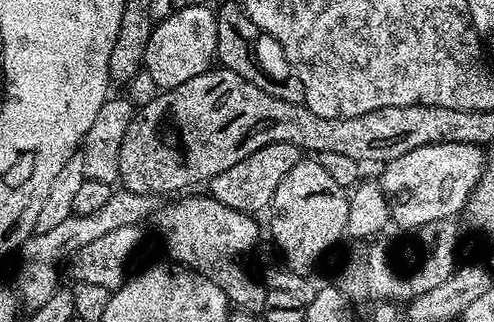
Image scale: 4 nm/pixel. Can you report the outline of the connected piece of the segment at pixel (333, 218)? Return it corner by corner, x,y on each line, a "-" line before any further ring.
312,156
305,157
282,179
278,189
274,191
270,215
272,214
272,238
280,249
283,265
289,266
294,272
311,275
316,261
346,234
346,212
348,211
348,194
345,187
339,186
333,178
322,169
322,164

